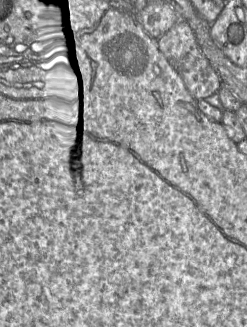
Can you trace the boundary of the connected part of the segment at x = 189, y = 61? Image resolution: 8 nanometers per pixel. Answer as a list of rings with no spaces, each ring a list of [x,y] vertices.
[[[180,19],[158,40],[158,47],[169,63],[180,74],[196,100],[216,94],[222,81],[202,53],[190,25]]]

